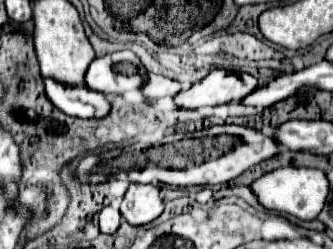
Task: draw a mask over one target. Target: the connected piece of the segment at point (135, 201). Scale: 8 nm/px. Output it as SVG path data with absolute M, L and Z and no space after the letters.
M130 183L120 205L120 213L130 225L152 223L156 217L162 215L162 211L164 205L160 199L160 189L156 185Z

